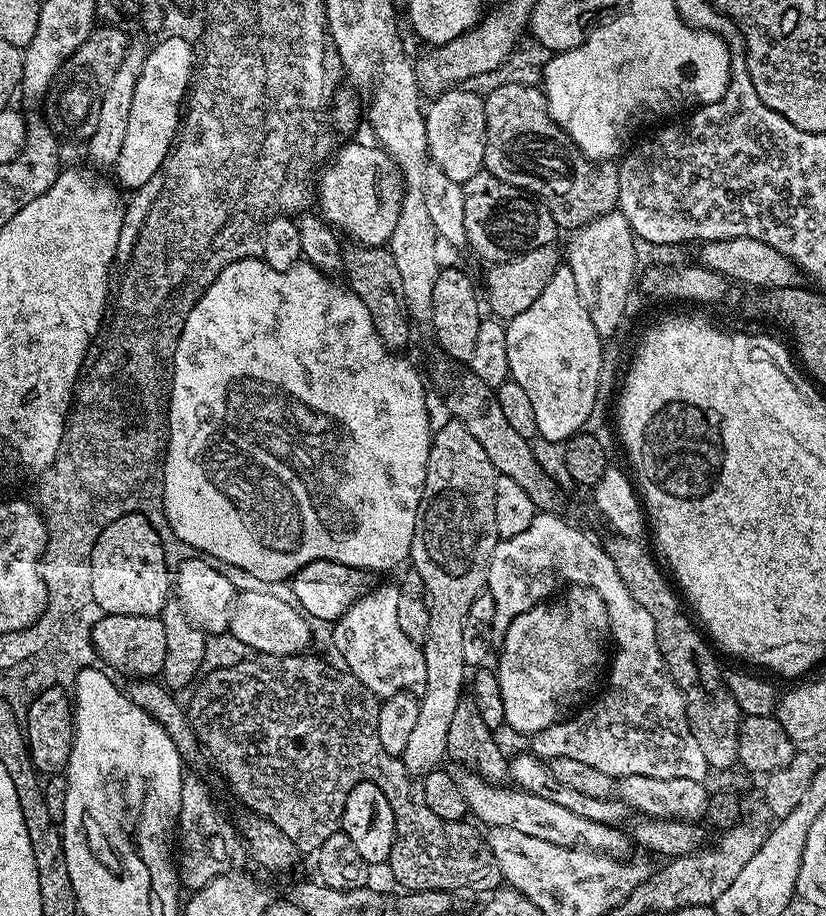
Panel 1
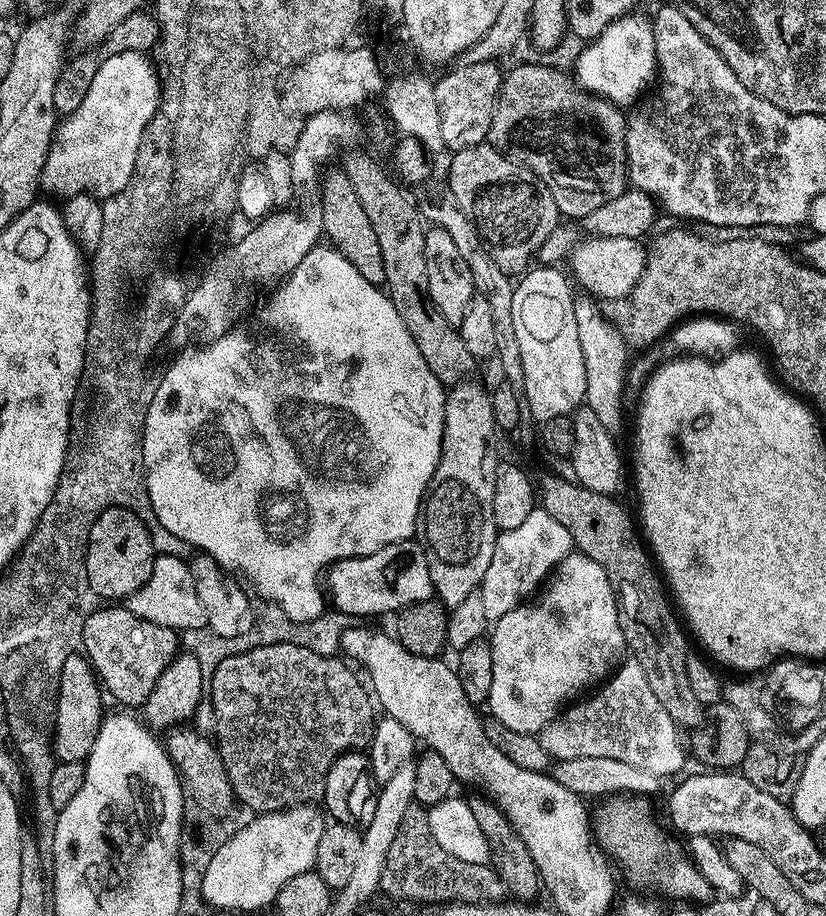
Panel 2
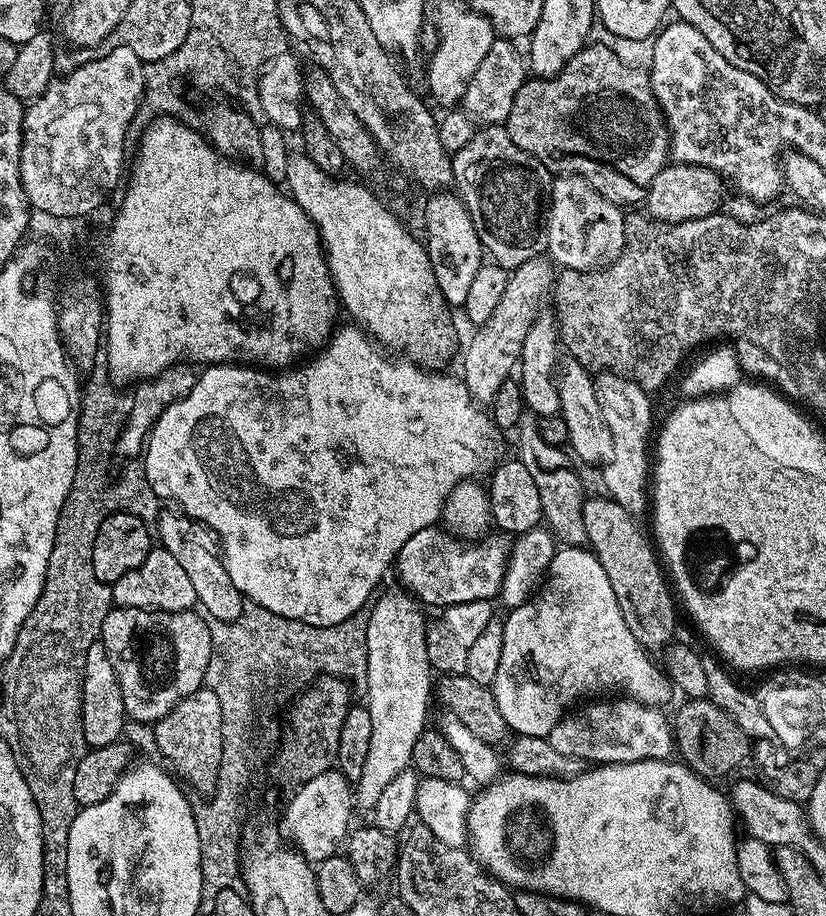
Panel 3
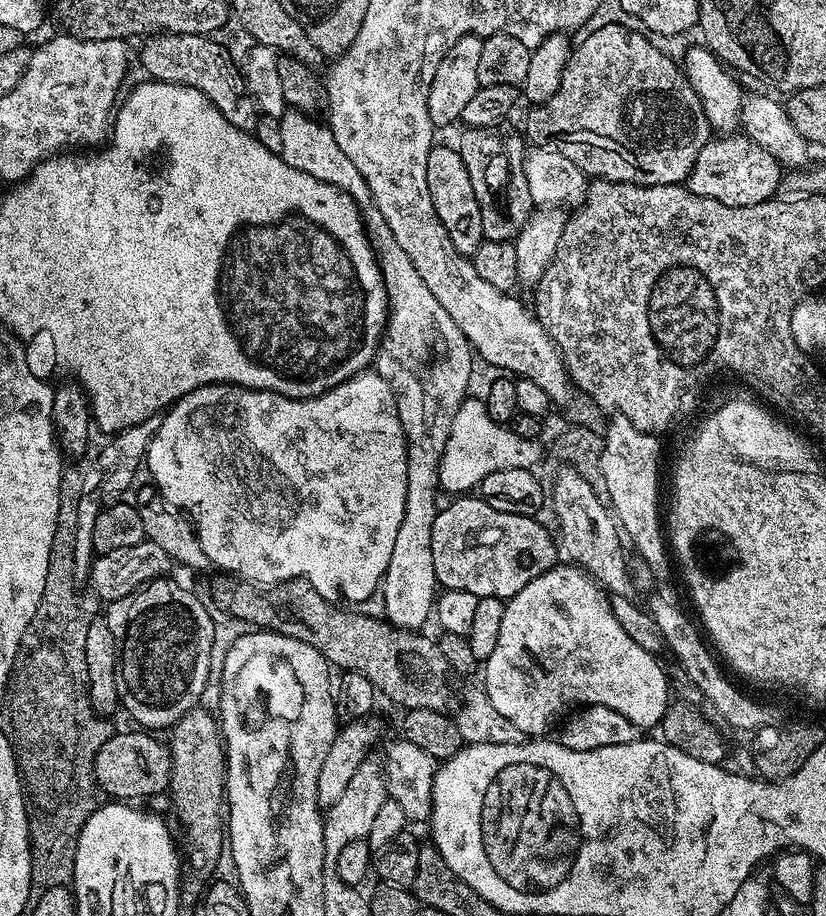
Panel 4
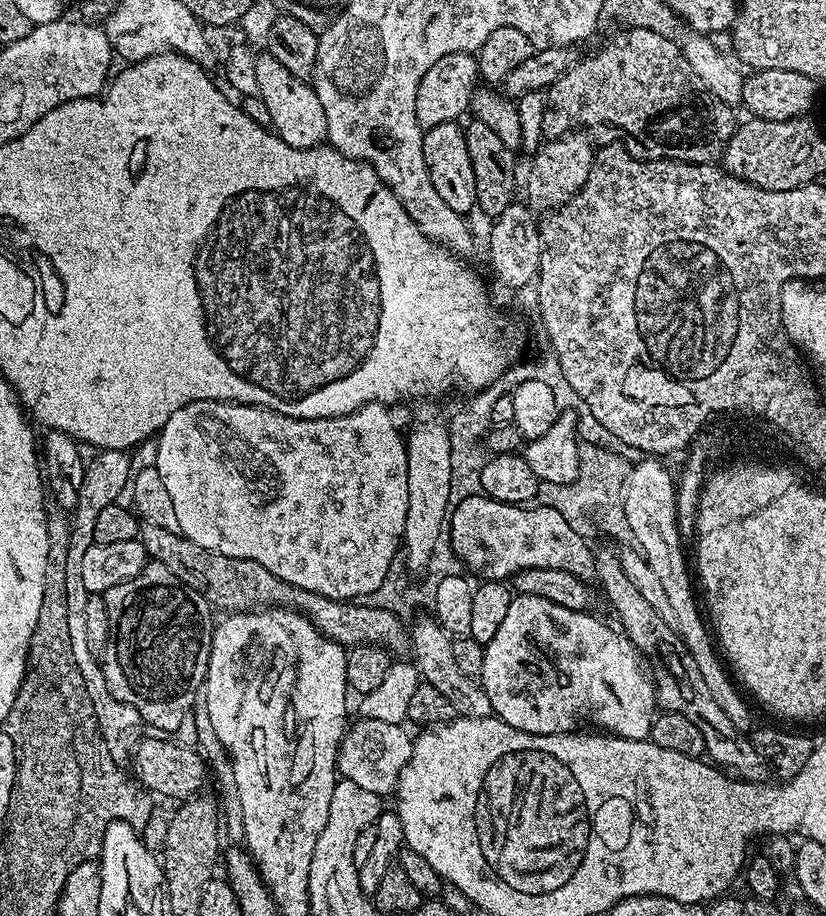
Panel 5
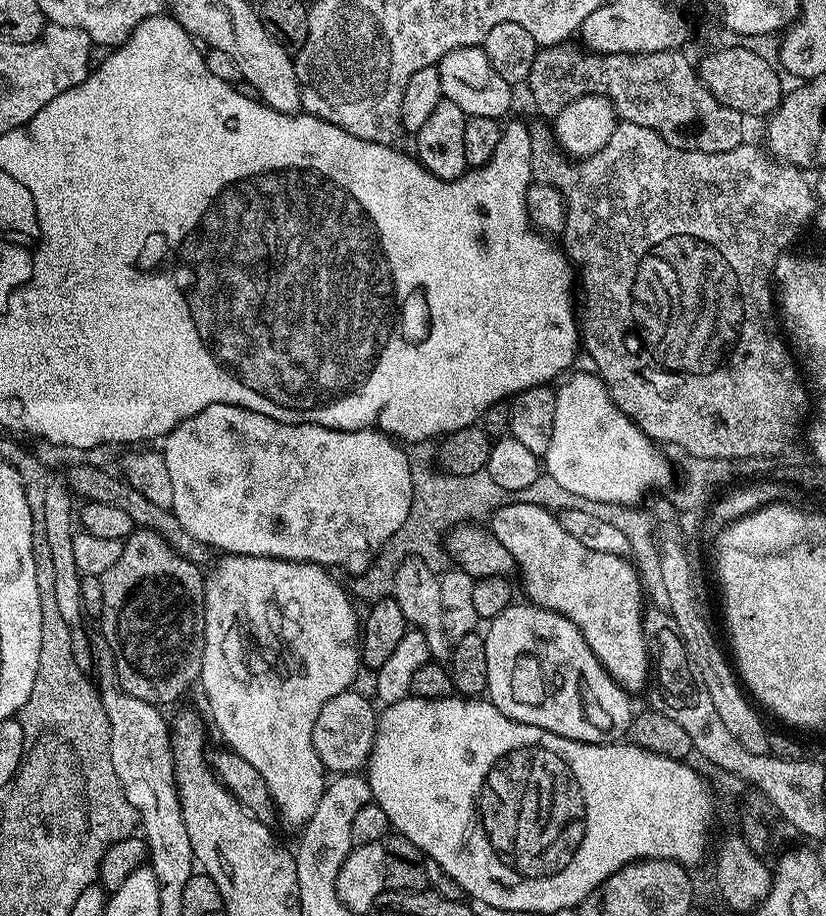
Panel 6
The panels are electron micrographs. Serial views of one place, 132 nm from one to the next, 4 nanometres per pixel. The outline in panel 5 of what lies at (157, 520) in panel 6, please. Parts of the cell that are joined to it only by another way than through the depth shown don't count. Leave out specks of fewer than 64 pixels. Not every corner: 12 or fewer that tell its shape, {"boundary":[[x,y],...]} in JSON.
{"boundary":[[141,523],[155,563],[221,613],[295,608],[339,644],[409,651],[389,608],[331,600],[180,531]]}

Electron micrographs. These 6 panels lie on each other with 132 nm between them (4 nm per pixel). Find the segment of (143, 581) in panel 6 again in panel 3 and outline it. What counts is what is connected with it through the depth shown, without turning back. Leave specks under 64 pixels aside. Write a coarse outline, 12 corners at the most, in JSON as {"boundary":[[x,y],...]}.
{"boundary":[[116,606],[100,640],[129,721],[203,685],[204,616]]}

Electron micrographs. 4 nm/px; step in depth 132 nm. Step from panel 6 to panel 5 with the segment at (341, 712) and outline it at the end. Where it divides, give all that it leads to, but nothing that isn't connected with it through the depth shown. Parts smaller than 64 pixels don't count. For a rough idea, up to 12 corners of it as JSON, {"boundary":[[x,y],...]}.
{"boundary":[[359,717],[337,773],[386,798],[412,756],[401,724]]}

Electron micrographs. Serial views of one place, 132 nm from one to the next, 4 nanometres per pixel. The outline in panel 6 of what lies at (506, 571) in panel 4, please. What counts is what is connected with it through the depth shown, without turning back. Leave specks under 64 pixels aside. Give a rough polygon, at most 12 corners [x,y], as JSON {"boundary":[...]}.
{"boundary":[[504,505],[492,536],[525,597],[574,622],[598,662],[649,687],[646,595],[628,556],[551,511]]}

